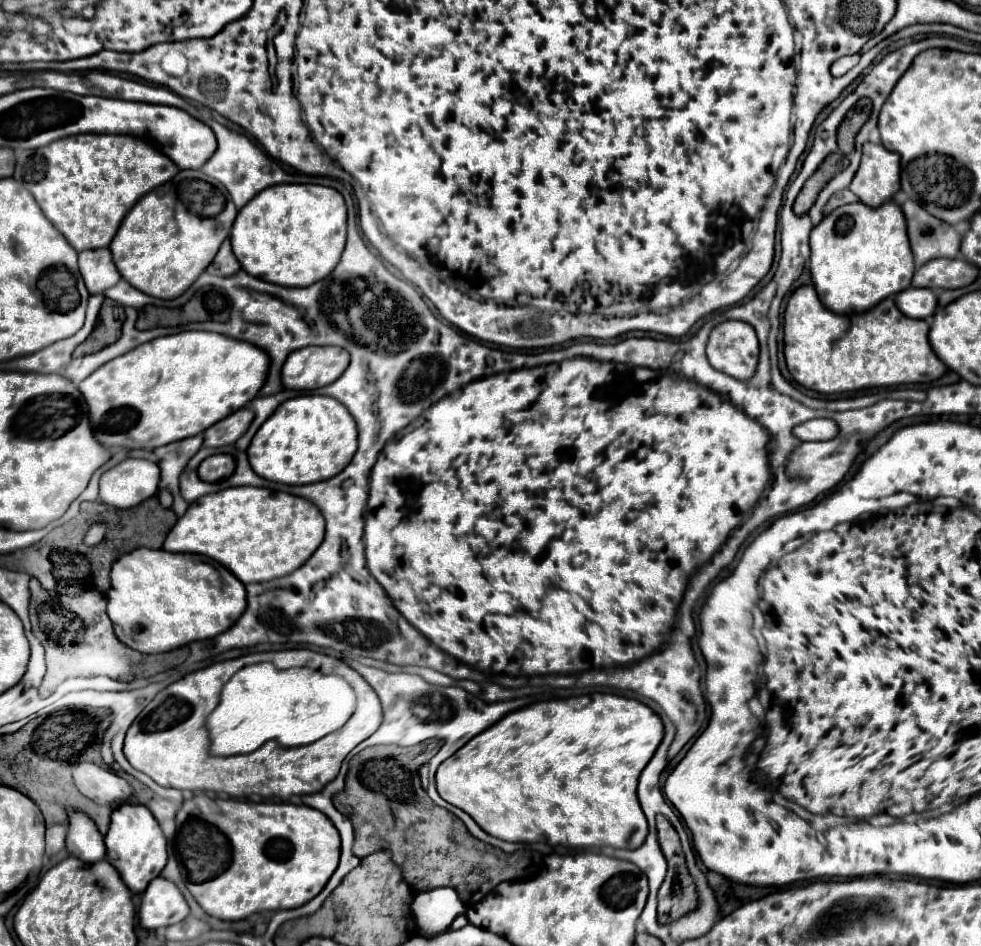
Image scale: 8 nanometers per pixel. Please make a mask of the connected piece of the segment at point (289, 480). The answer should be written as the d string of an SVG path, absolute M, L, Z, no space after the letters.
M296 396L276 408L246 452L254 472L266 480L290 486L322 482L340 474L356 454L356 422L336 398Z

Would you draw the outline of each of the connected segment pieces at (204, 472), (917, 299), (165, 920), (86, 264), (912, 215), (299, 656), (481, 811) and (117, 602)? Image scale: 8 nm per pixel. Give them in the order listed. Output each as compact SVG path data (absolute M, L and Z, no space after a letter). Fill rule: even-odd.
M214 454L200 464L198 476L204 482L218 482L222 478L228 478L234 472L234 468L236 460L230 454Z
M906 288L896 294L896 306L910 318L928 318L936 310L936 294L930 288Z
M158 876L142 892L138 920L146 930L170 926L188 916L188 904L174 882Z
M108 248L84 250L80 252L80 274L86 282L90 294L100 294L106 288L112 288L120 280L120 272L112 262L112 254Z
M906 200L902 204L902 210L908 222L908 236L916 268L926 264L926 260L942 256L954 258L958 254L962 238L950 224L930 216L912 200Z
M280 650L280 652L254 652L234 660L218 662L196 670L178 682L164 688L156 698L140 712L140 716L130 726L124 740L124 756L128 762L150 776L156 784L192 790L192 792L226 792L234 798L246 798L258 794L262 798L280 798L288 800L292 794L304 796L322 790L334 776L338 776L342 760L348 756L352 748L356 748L362 740L374 734L382 724L382 706L378 694L372 686L348 664L338 658L312 652L312 650ZM256 662L272 662L278 668L294 668L294 666L312 666L324 674L334 672L340 674L356 692L358 708L350 722L344 724L338 732L316 740L314 744L306 744L302 748L282 748L278 742L270 740L266 746L258 748L246 756L230 756L218 758L206 752L206 732L204 722L206 716L218 706L220 690L230 680L234 672L242 666Z
M594 692L590 696L586 694L586 696L572 696L566 700L538 702L538 704L532 704L532 706L506 714L494 726L490 726L488 730L474 736L456 754L452 754L448 760L444 760L436 772L436 788L438 788L438 794L446 802L468 812L484 832L488 832L490 836L500 838L504 842L548 842L548 844L562 844L562 846L572 846L572 848L612 846L612 848L630 848L632 850L632 848L638 848L648 836L648 822L638 804L634 788L638 786L638 776L644 770L644 766L650 762L650 758L654 756L662 736L664 736L662 720L646 704L632 700L632 698Z
M138 548L112 564L110 578L108 616L114 632L126 646L144 654L214 638L234 626L246 610L244 584L222 564L198 554Z

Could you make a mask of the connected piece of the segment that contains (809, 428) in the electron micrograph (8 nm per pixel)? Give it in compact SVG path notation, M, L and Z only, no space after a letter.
M812 418L794 428L800 440L832 440L838 436L838 424L830 418Z

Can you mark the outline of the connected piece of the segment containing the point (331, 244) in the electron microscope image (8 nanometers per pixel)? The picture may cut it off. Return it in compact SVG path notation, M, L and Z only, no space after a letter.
M278 184L278 186L270 186L266 190L262 190L260 194L256 194L236 216L234 220L234 226L232 226L232 234L230 234L230 240L232 240L232 250L234 254L238 256L238 262L242 264L242 268L260 278L260 280L266 280L266 282L272 282L272 284L280 284L280 286L310 286L322 278L326 278L338 264L342 252L344 252L344 244L346 244L346 204L344 204L344 198L338 190L334 188L328 188L328 186L318 186L318 184Z

